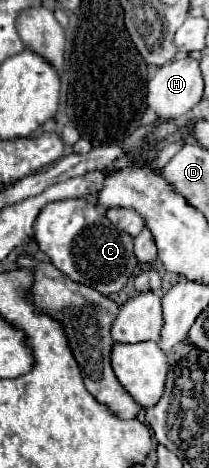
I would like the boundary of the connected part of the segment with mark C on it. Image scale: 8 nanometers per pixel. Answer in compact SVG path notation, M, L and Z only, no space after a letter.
M64 199L60 203L48 203L48 207L44 207L44 211L40 211L40 215L36 217L36 235L34 241L38 243L40 251L44 251L50 261L62 271L66 273L72 281L76 283L84 283L94 287L96 291L110 295L120 291L126 281L132 277L138 261L136 255L132 251L132 237L128 237L126 233L118 231L116 225L112 225L104 211L98 209L94 203L90 203L88 199Z

